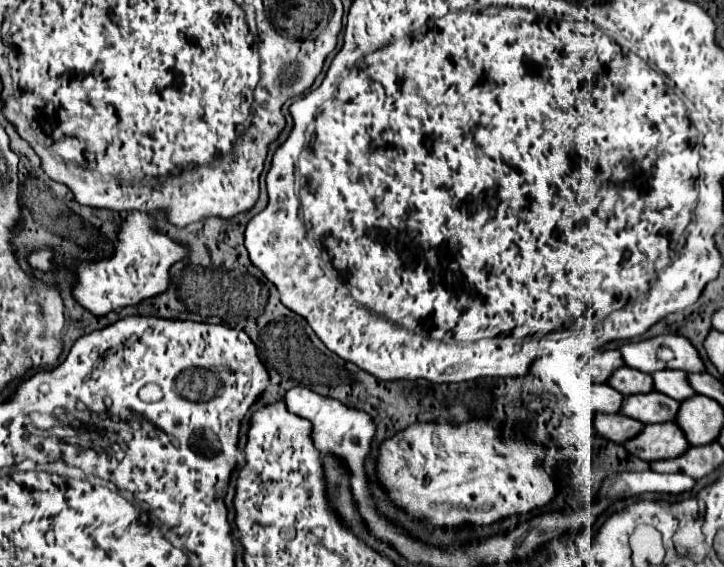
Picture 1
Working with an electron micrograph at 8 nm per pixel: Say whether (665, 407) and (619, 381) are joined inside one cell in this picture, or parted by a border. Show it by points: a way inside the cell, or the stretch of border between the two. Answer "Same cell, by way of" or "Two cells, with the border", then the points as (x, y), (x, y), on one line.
Two cells, with the border (626, 396), (652, 393), (655, 390)

